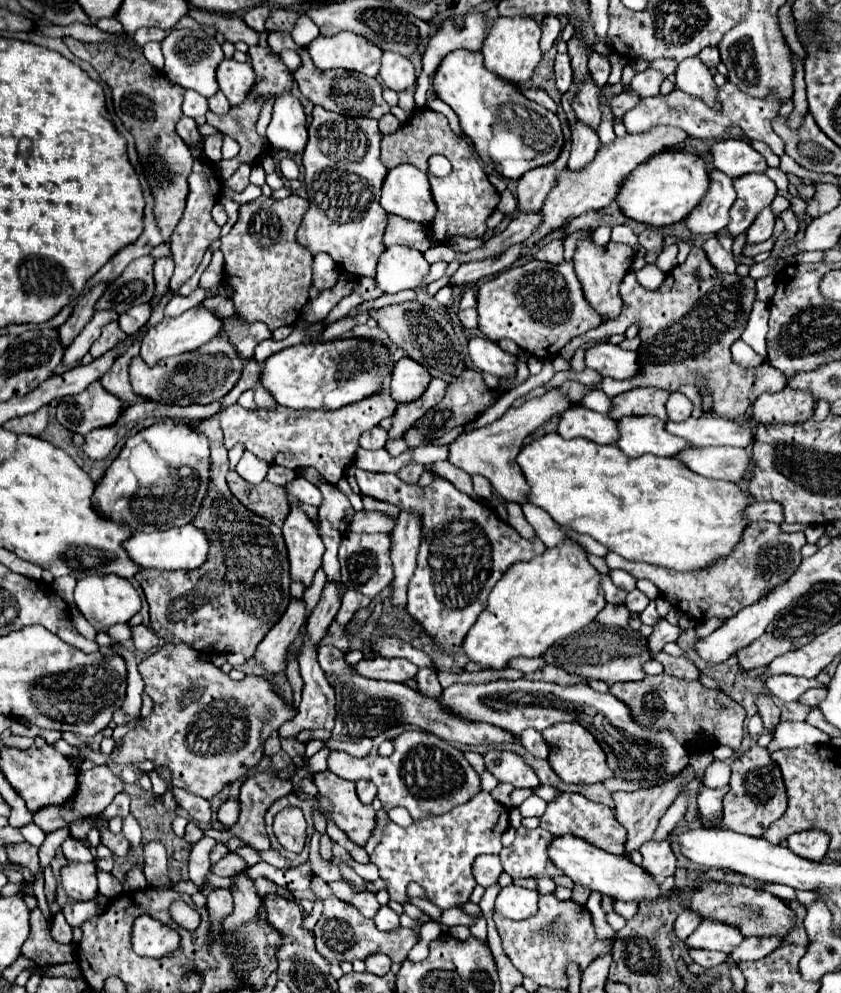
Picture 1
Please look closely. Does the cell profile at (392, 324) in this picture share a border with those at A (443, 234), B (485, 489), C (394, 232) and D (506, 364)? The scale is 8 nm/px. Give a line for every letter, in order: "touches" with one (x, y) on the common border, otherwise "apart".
A: apart
B: apart
C: apart
D: touches (466, 353)

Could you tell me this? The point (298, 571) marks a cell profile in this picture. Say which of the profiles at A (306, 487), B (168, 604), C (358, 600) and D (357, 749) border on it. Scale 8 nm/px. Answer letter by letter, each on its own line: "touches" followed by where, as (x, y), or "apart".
A: touches (294, 496)
B: touches (287, 552)
C: apart
D: apart

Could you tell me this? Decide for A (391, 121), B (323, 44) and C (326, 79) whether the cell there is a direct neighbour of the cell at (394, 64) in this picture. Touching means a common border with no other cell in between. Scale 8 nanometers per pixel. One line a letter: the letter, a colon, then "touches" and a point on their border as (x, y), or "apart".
A: apart
B: touches (380, 64)
C: touches (380, 82)

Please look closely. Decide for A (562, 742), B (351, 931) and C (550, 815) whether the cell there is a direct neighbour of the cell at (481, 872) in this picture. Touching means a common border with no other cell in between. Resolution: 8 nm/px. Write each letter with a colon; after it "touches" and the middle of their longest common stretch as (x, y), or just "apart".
A: apart
B: apart
C: apart

